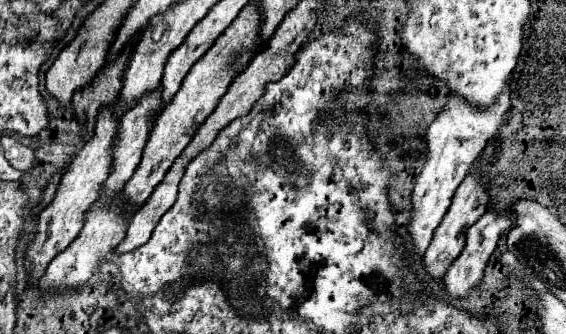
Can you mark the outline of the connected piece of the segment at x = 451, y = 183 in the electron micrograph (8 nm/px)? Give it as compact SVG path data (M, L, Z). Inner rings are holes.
M512 78L506 82L502 96L486 110L474 108L466 100L462 100L460 96L450 92L446 106L440 110L438 118L428 126L428 134L426 134L428 160L426 160L424 170L418 176L416 186L414 186L414 194L412 194L414 208L412 208L412 220L408 226L418 252L426 252L426 248L432 240L432 234L434 234L436 226L440 224L440 220L444 218L456 188L460 186L460 182L468 174L474 160L482 154L486 142L502 126L504 114L510 110L510 82L512 82Z

